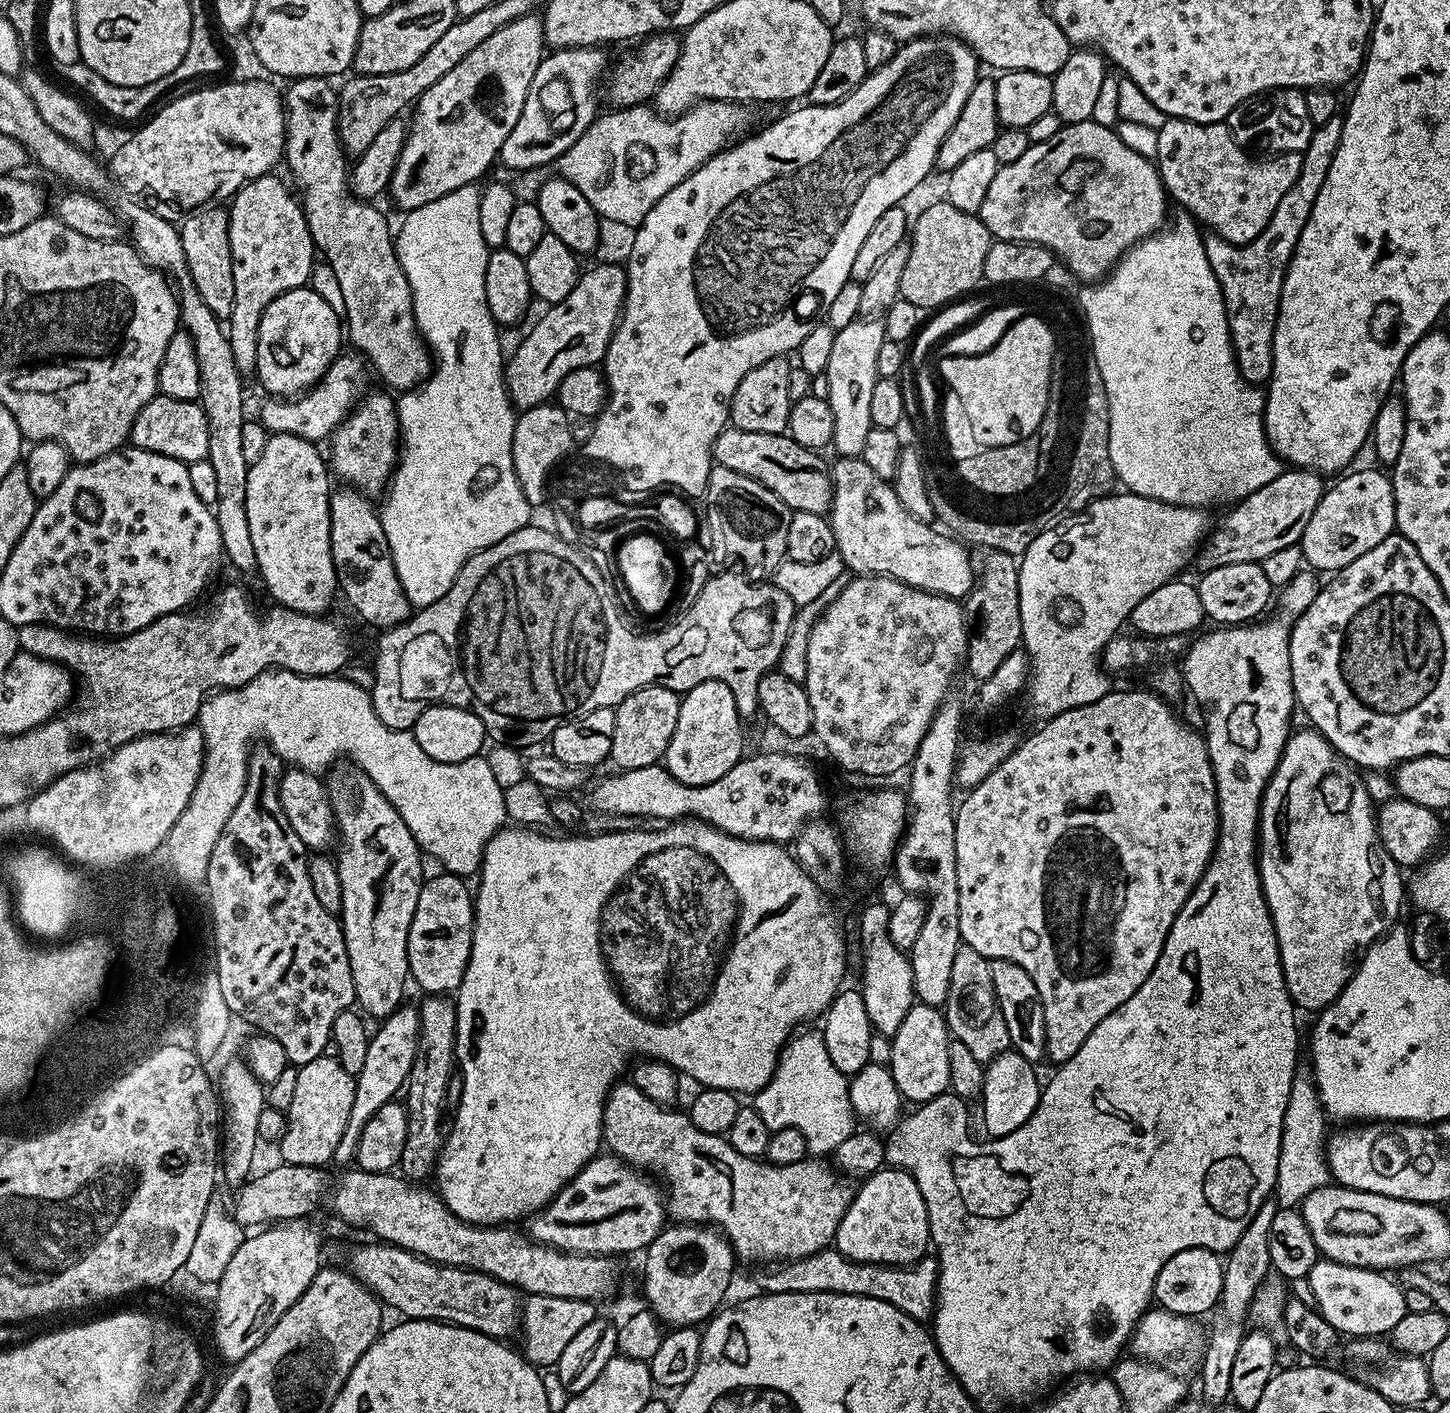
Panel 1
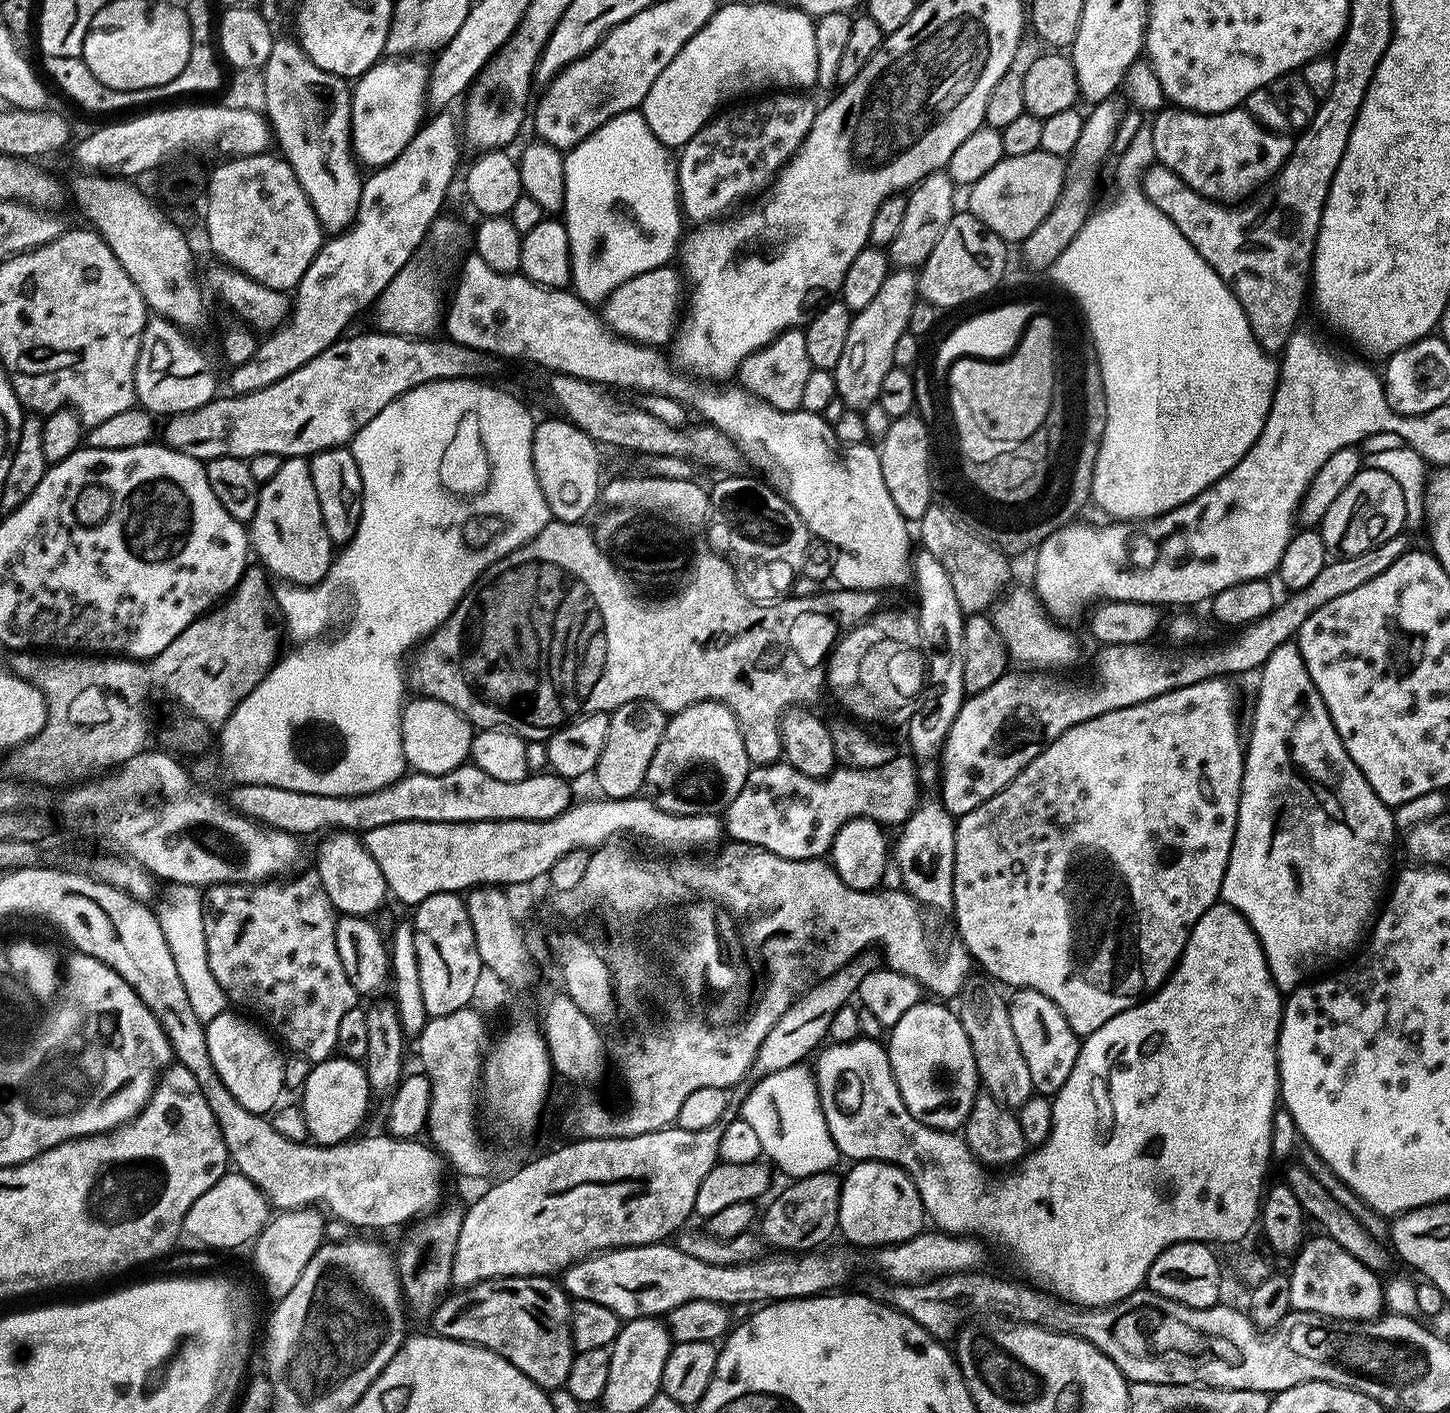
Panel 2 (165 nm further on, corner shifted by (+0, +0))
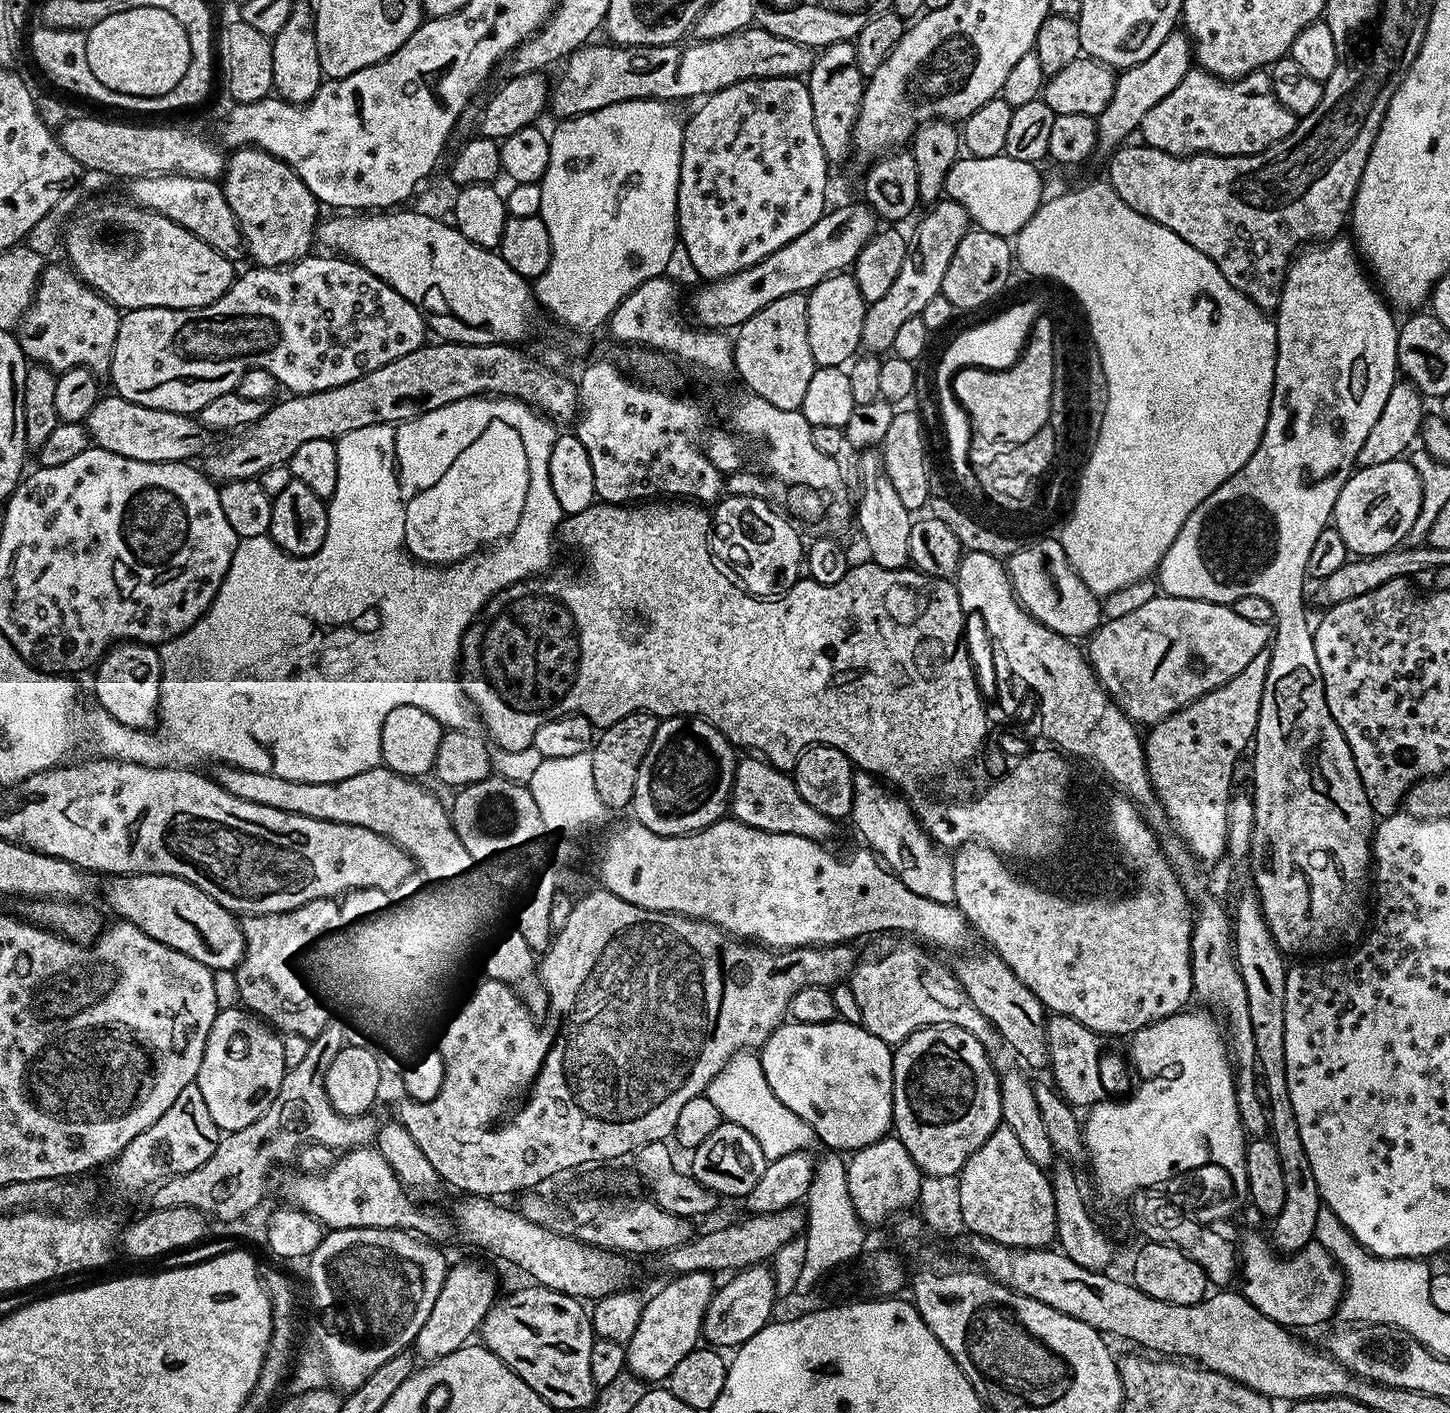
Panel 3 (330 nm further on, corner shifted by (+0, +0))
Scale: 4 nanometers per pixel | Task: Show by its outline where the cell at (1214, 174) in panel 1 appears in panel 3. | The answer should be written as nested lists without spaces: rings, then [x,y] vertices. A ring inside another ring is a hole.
[[[1199,66],[1189,68],[1186,78],[1158,102],[1142,118],[1139,130],[1145,135],[1147,147],[1157,148],[1166,154],[1175,156],[1198,156],[1211,154],[1214,156],[1253,156],[1286,138],[1296,129],[1297,116],[1278,98],[1272,89],[1272,78],[1267,71],[1252,72],[1241,80],[1229,80],[1222,82],[1220,77],[1211,76]]]

